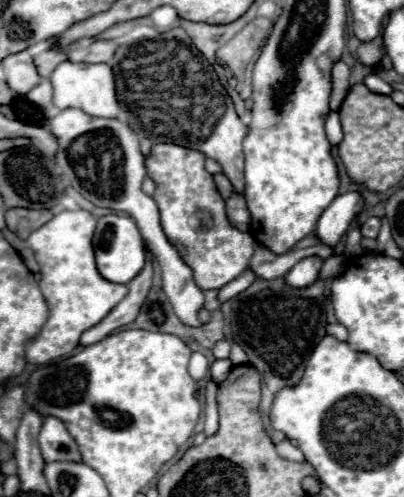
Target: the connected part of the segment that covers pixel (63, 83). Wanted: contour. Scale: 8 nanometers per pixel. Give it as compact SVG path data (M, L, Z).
M62 62L50 76L54 88L54 106L60 110L64 108L78 108L90 116L100 118L116 118L120 112L120 104L114 90L114 74L108 64L76 64L76 62Z

